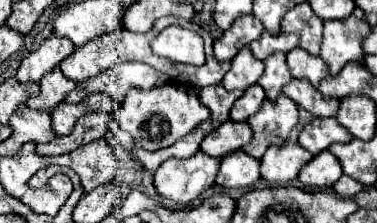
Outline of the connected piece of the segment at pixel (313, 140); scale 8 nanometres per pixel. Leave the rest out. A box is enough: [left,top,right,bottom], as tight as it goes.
[299,118,353,156]

